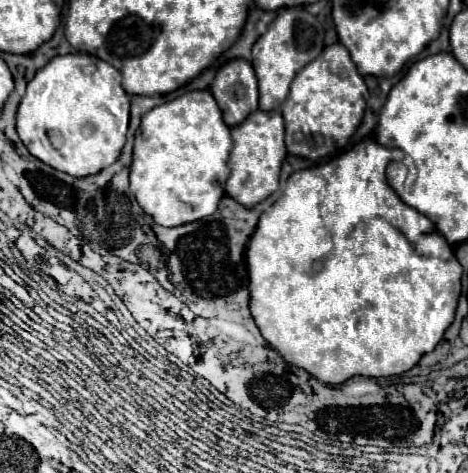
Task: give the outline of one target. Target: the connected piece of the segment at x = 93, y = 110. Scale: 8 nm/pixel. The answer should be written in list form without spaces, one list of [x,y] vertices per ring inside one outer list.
[[[81,52],[55,56],[41,70],[37,70],[17,108],[17,134],[25,148],[43,164],[73,178],[91,176],[111,166],[123,150],[128,125],[129,94],[121,86],[121,72],[101,58]]]

